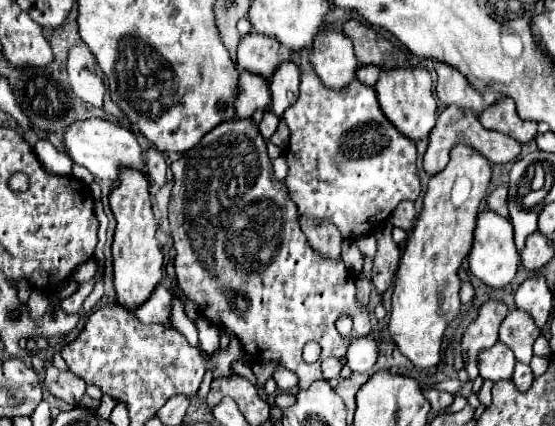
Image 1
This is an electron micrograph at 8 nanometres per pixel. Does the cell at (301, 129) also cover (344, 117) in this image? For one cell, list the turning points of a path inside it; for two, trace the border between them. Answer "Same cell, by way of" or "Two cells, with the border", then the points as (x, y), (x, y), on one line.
Same cell, by way of (322, 125)

